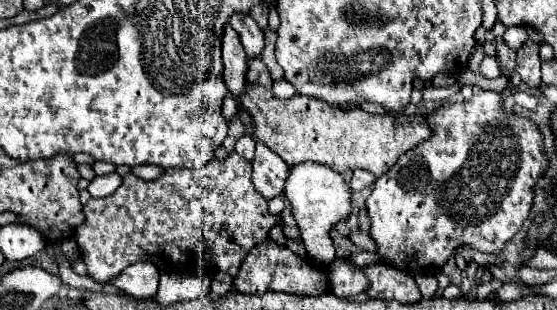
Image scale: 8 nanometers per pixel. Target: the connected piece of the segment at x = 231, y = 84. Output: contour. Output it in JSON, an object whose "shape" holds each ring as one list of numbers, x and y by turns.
{"shape":[[225,26,223,34,223,66,225,66,225,86,239,102,239,94,243,94,243,88,247,86,245,74,247,74,247,54,241,46,241,40,237,32,231,26]]}

